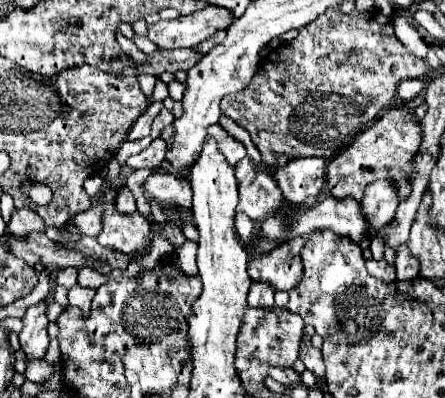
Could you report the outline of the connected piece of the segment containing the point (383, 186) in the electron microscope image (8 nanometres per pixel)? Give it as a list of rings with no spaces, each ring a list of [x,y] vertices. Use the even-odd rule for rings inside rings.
[[[377,180],[367,186],[361,204],[363,216],[367,216],[367,232],[371,232],[373,236],[379,228],[387,226],[393,220],[395,208],[399,206],[397,190],[389,180]]]

